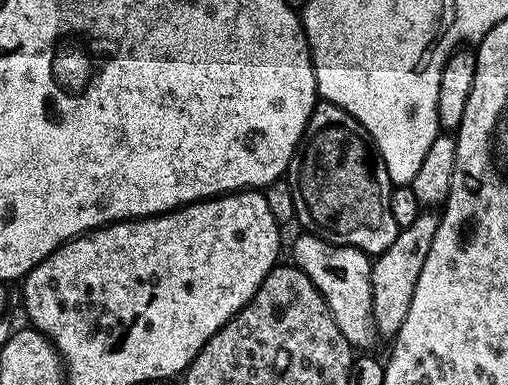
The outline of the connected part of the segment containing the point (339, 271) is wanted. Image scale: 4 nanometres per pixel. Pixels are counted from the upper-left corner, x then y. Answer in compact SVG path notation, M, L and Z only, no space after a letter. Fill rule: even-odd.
M303 231L300 234L300 237L295 241L294 264L303 269L305 275L309 275L309 279L313 279L313 287L317 287L317 291L321 291L329 311L333 311L333 319L337 322L337 327L341 327L341 335L345 335L345 339L349 339L349 343L356 350L370 350L367 348L374 343L375 337L377 338L375 316L371 310L373 307L373 291L371 290L372 258L368 254L362 253L360 249L354 249L348 245L334 245L332 241L324 241L322 237L313 233Z

